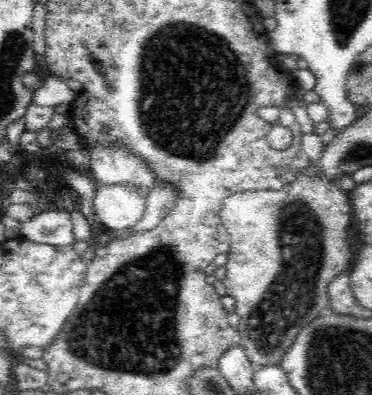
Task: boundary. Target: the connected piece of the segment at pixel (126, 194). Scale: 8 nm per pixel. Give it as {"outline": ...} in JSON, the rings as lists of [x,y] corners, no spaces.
{"outline":[[[127,183],[100,185],[93,199],[93,210],[106,229],[123,230],[135,226],[145,208],[145,195]]]}

